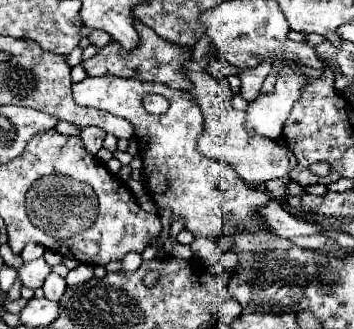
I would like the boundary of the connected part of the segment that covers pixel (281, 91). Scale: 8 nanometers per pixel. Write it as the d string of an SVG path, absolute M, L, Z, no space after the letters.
M296 65L280 71L274 93L258 95L254 101L250 101L246 111L246 127L264 137L278 139L292 105L298 101L298 95L306 85L306 79L308 77L302 75Z

